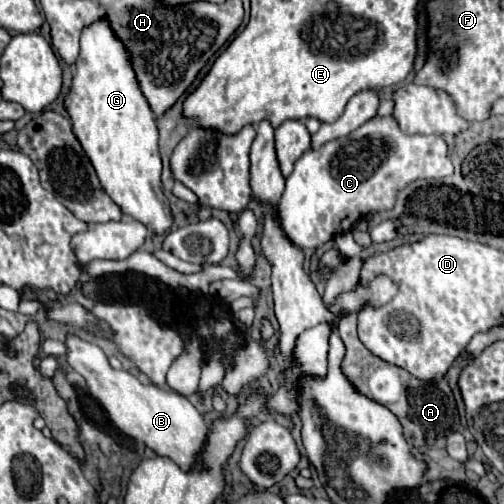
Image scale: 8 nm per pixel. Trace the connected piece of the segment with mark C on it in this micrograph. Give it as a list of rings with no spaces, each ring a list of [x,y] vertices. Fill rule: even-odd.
[[[375,116],[349,136],[301,154],[277,206],[281,228],[299,248],[319,248],[335,234],[351,230],[365,214],[393,208],[393,200],[405,184],[451,174],[449,144],[441,136],[409,136],[399,130],[393,116]]]

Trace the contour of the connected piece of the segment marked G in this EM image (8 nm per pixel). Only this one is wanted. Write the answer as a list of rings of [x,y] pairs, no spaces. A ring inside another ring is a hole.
[[[99,20],[91,26],[87,26],[81,34],[81,54],[75,64],[77,72],[73,76],[71,92],[65,98],[65,108],[71,116],[73,130],[89,156],[101,186],[109,194],[109,198],[121,208],[123,214],[143,222],[153,236],[165,234],[173,226],[173,214],[169,208],[169,200],[161,186],[161,158],[157,148],[157,124],[153,118],[153,112],[141,94],[141,88],[137,84],[135,72],[131,68],[131,56],[125,50],[125,46],[115,38],[111,32],[107,20]]]

